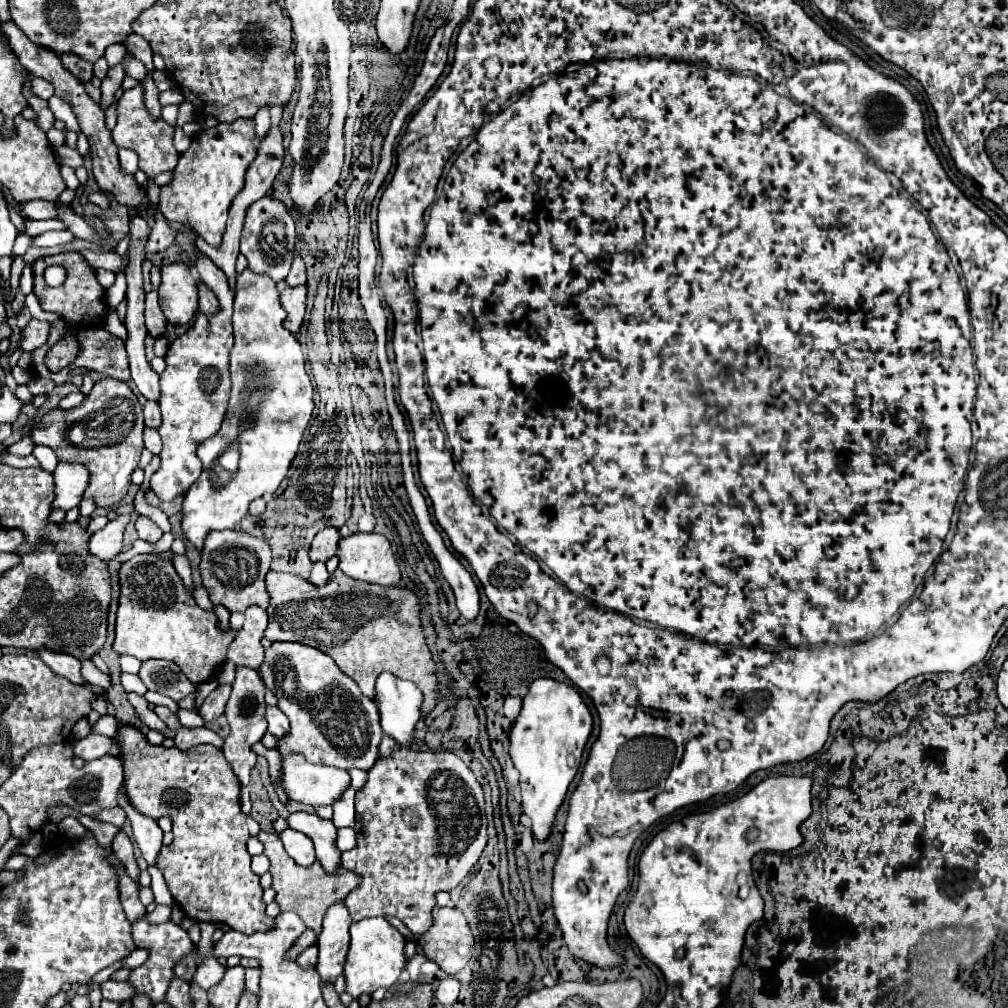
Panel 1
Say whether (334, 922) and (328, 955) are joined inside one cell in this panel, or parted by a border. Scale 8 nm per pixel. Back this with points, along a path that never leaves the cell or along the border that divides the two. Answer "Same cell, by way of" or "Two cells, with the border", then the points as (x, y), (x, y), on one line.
Same cell, by way of (325, 948)

